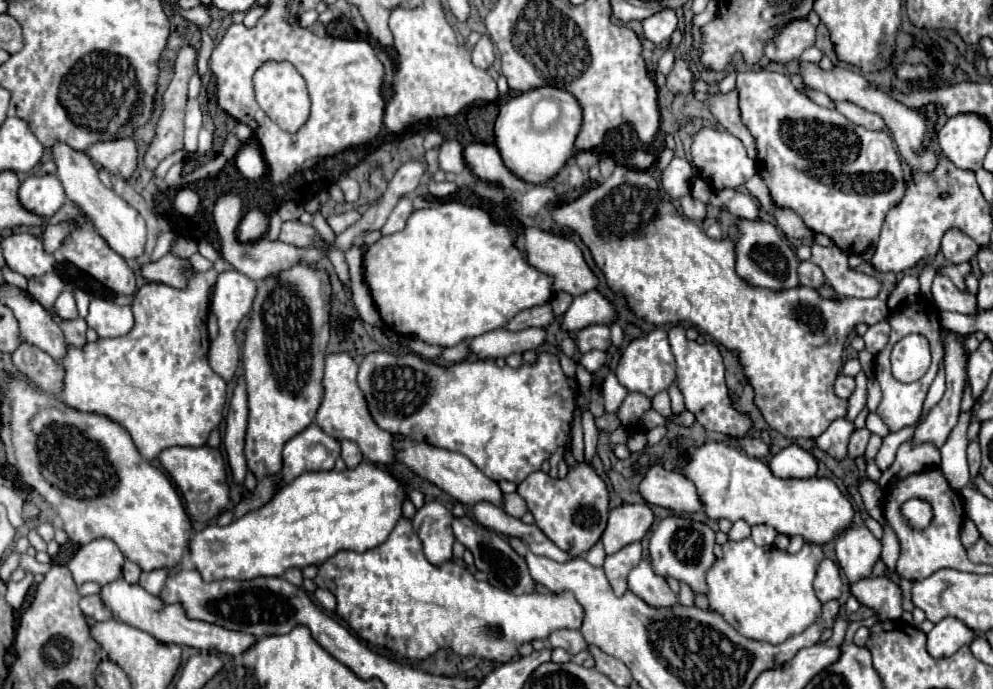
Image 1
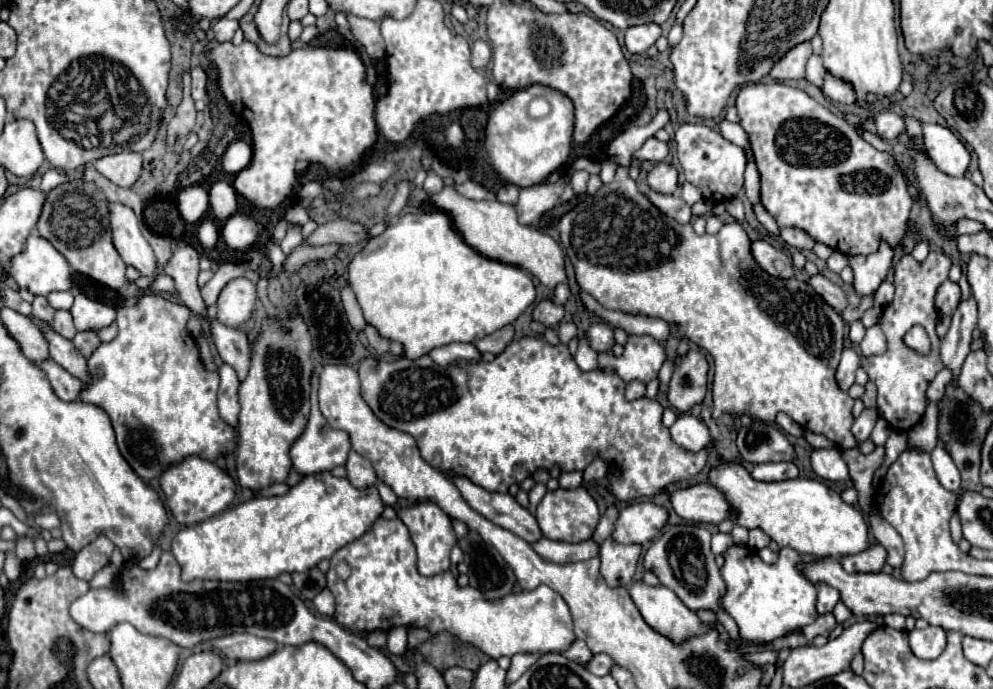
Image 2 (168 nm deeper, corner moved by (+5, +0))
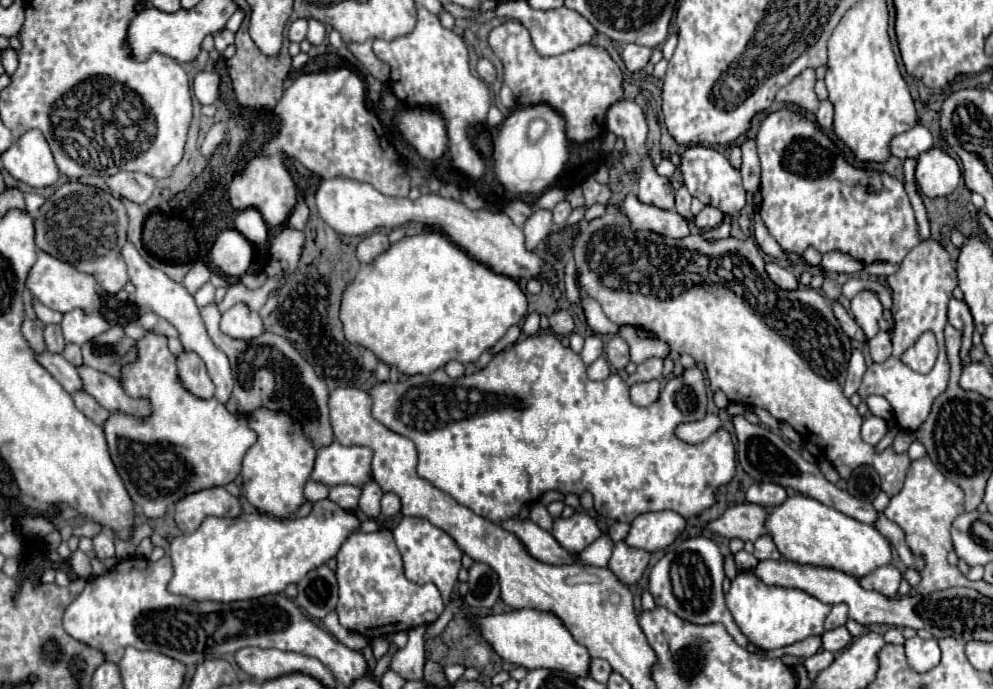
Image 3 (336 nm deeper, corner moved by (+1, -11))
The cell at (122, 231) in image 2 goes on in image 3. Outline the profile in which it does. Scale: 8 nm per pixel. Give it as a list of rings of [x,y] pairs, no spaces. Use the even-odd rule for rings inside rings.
[[[127,243],[123,247],[123,257],[125,257],[125,263],[127,263],[127,269],[129,269],[129,279],[131,283],[135,285],[135,303],[145,309],[145,311],[153,311],[157,313],[159,317],[163,317],[165,321],[169,321],[177,333],[179,333],[179,341],[183,343],[183,349],[185,351],[191,351],[191,353],[197,353],[205,367],[207,367],[207,373],[211,377],[211,381],[215,383],[215,397],[221,401],[221,403],[227,403],[231,391],[233,391],[233,379],[231,379],[231,369],[229,369],[229,359],[227,355],[223,355],[223,351],[219,351],[215,347],[215,343],[211,341],[207,329],[205,329],[205,323],[199,315],[199,307],[195,305],[195,299],[193,295],[181,285],[181,283],[175,283],[171,281],[163,271],[159,269],[153,269],[151,265],[147,265],[141,255],[137,253],[137,249]]]

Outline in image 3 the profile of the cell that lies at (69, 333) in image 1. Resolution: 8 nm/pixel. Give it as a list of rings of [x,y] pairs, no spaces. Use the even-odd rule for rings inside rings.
[[[119,325],[107,329],[103,335],[97,335],[83,345],[83,363],[115,379],[121,379],[121,369],[129,363],[135,363],[135,359],[137,343],[127,337]]]

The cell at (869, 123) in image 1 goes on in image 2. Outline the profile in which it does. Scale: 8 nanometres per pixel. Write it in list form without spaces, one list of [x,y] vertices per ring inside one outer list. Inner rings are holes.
[[[881,112],[873,118],[875,126],[877,126],[877,132],[883,140],[893,140],[895,136],[899,136],[903,130],[905,130],[905,122],[901,116],[897,114],[891,114],[891,112]]]

